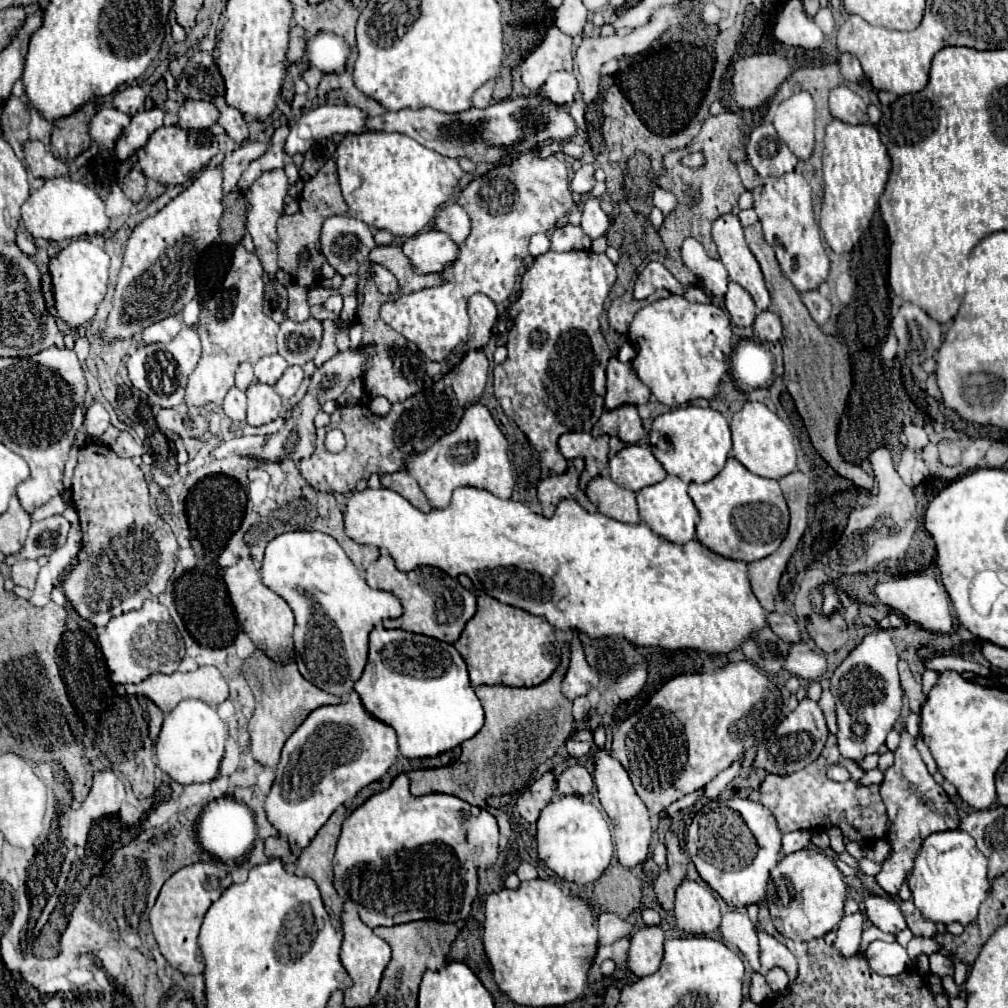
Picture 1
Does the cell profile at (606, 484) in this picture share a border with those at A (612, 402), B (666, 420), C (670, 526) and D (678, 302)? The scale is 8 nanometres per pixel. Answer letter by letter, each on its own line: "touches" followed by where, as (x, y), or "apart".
A: apart
B: apart
C: touches (637, 507)
D: apart

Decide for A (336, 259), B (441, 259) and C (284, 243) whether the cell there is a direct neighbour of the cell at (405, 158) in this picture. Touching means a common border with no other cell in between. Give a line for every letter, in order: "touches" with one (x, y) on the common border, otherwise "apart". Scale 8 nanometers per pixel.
A: touches (361, 221)
B: touches (418, 233)
C: touches (340, 185)

